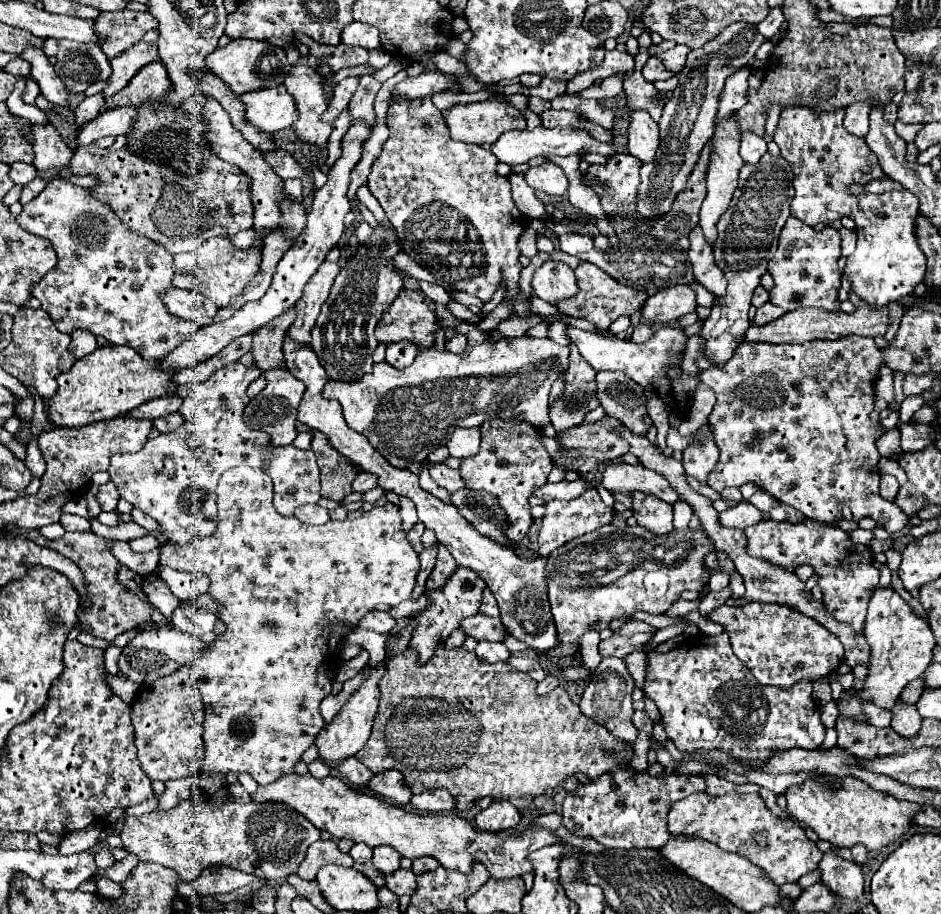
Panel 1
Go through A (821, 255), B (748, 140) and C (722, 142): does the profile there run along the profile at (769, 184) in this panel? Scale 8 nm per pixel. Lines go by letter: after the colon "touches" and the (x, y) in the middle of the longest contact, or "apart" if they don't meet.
A: touches (777, 242)
B: touches (757, 161)
C: touches (728, 206)

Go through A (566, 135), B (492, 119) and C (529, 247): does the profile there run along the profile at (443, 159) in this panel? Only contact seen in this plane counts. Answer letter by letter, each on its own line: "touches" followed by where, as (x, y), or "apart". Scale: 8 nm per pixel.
A: touches (494, 155)
B: touches (454, 138)
C: touches (519, 240)

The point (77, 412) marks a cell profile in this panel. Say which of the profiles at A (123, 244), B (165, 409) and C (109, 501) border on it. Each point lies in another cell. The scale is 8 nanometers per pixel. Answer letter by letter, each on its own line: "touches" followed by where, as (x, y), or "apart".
A: touches (135, 350)
B: touches (150, 400)
C: apart

